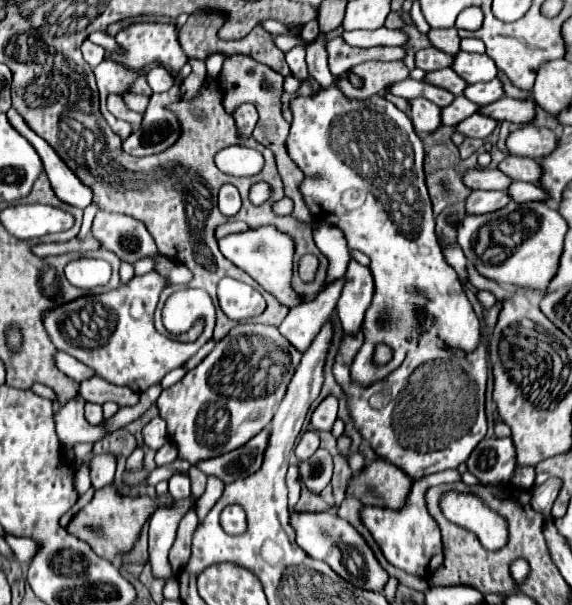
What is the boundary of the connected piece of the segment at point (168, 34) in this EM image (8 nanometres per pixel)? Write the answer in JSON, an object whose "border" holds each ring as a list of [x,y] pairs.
{"border":[[[135,23],[119,31],[115,41],[127,47],[125,63],[133,69],[143,69],[159,61],[177,71],[187,61],[177,43],[177,27],[173,23]]]}

